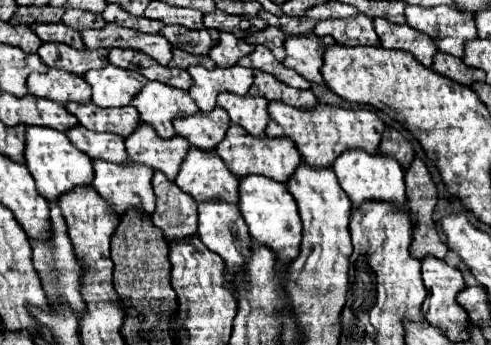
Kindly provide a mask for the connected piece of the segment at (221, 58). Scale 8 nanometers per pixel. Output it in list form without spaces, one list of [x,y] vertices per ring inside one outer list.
[[[220,33],[218,45],[210,51],[210,59],[216,63],[216,67],[232,67],[242,57],[250,55],[254,47],[246,43],[244,39],[236,39],[236,35],[224,35]]]

